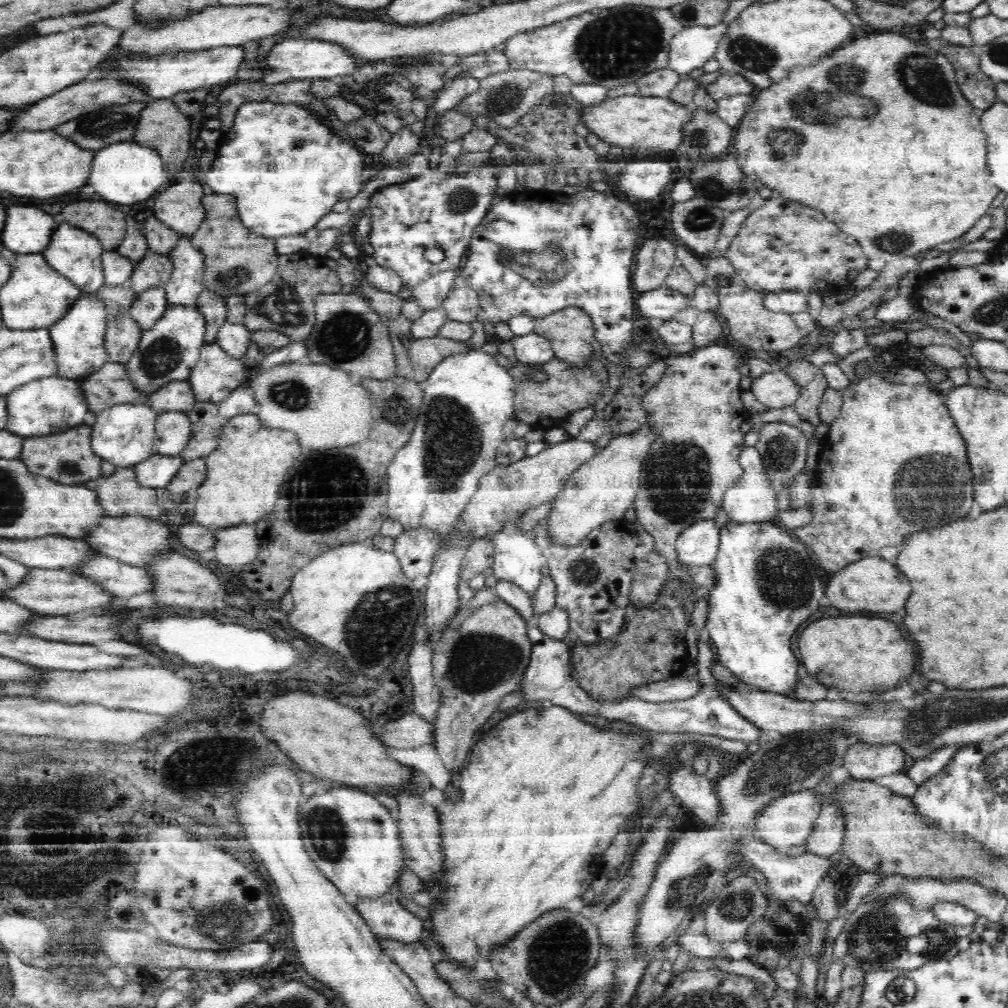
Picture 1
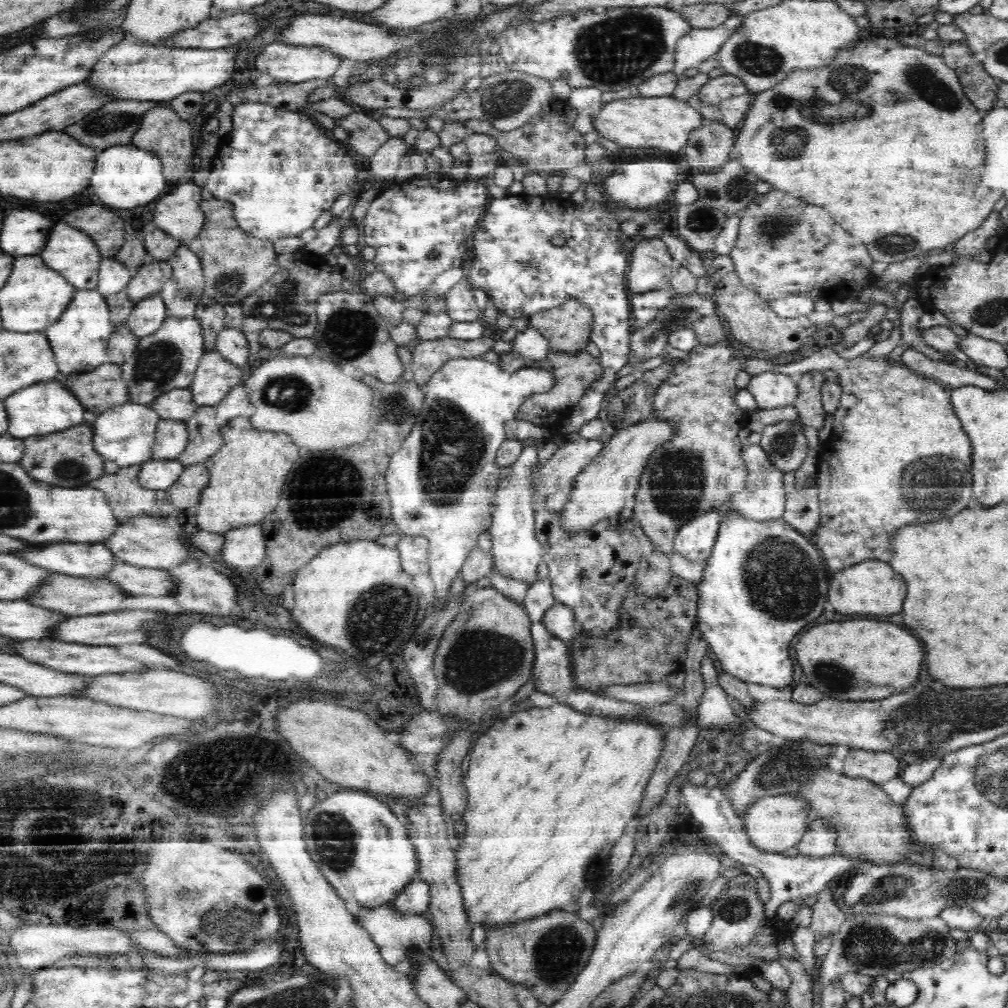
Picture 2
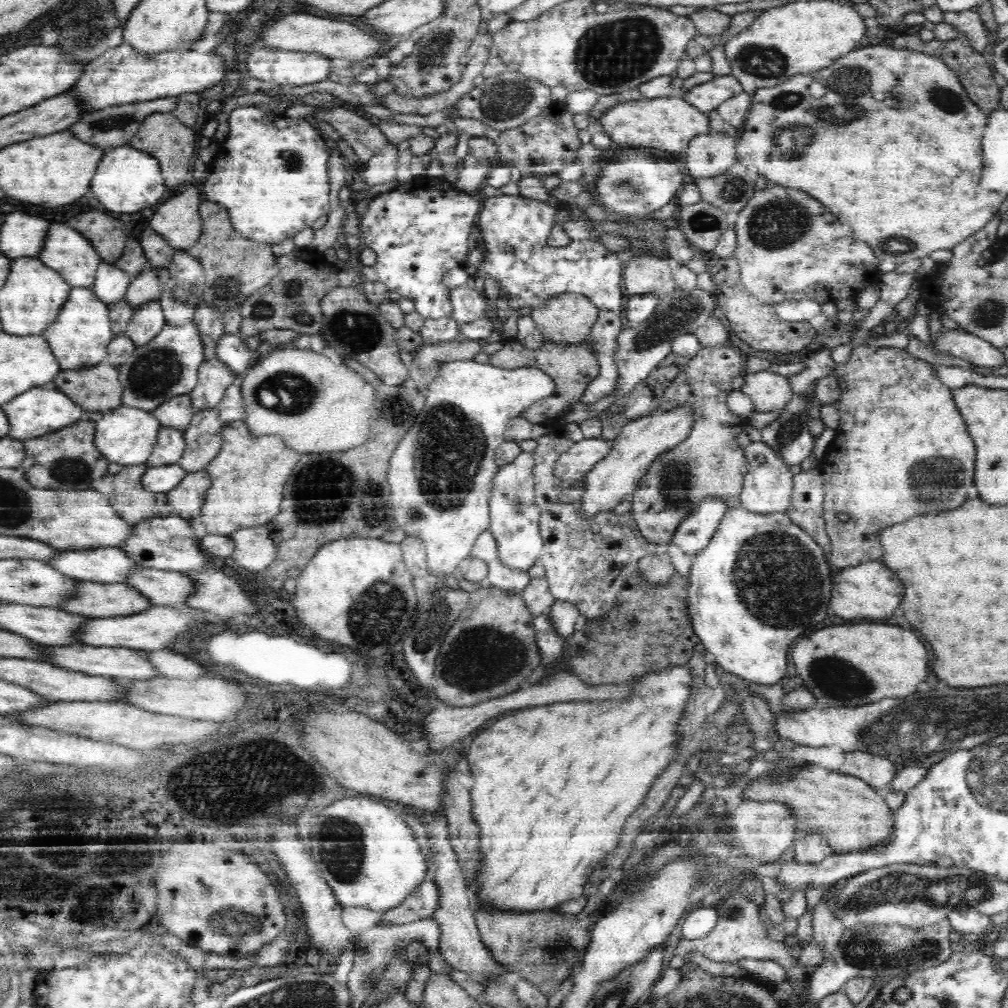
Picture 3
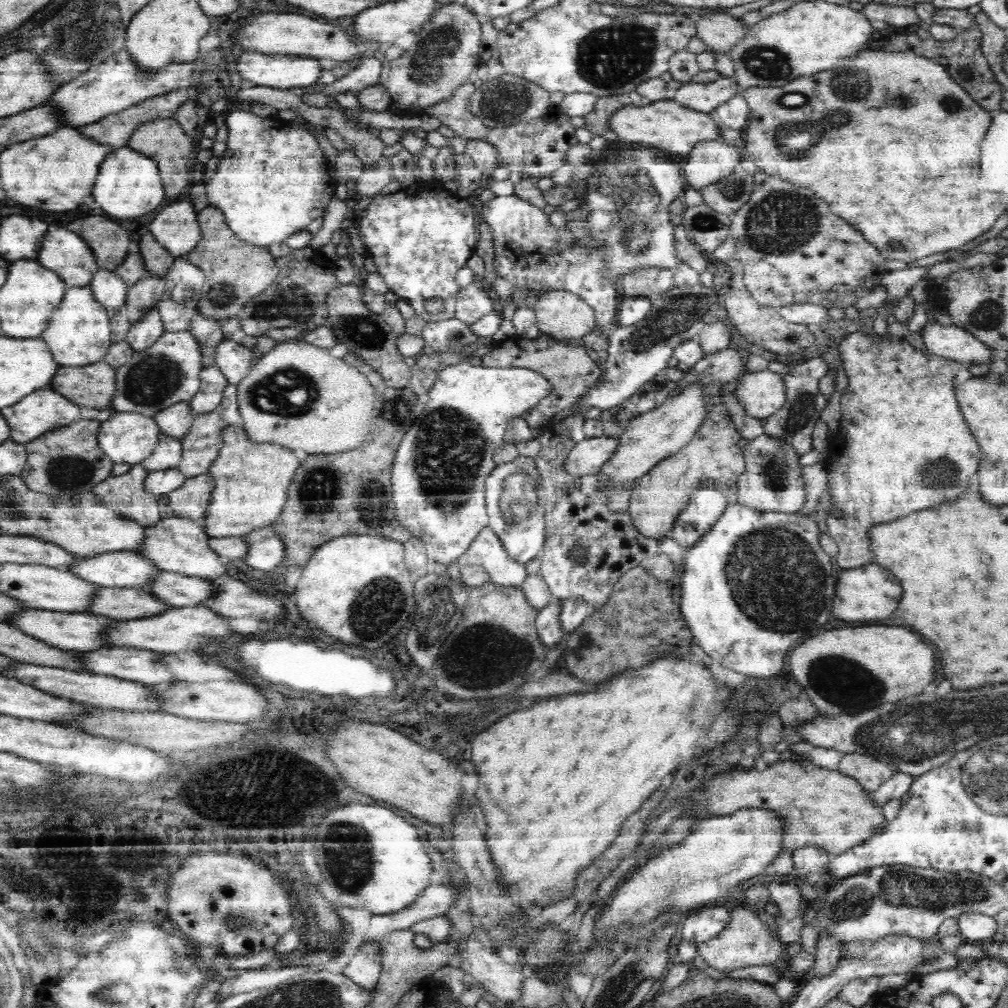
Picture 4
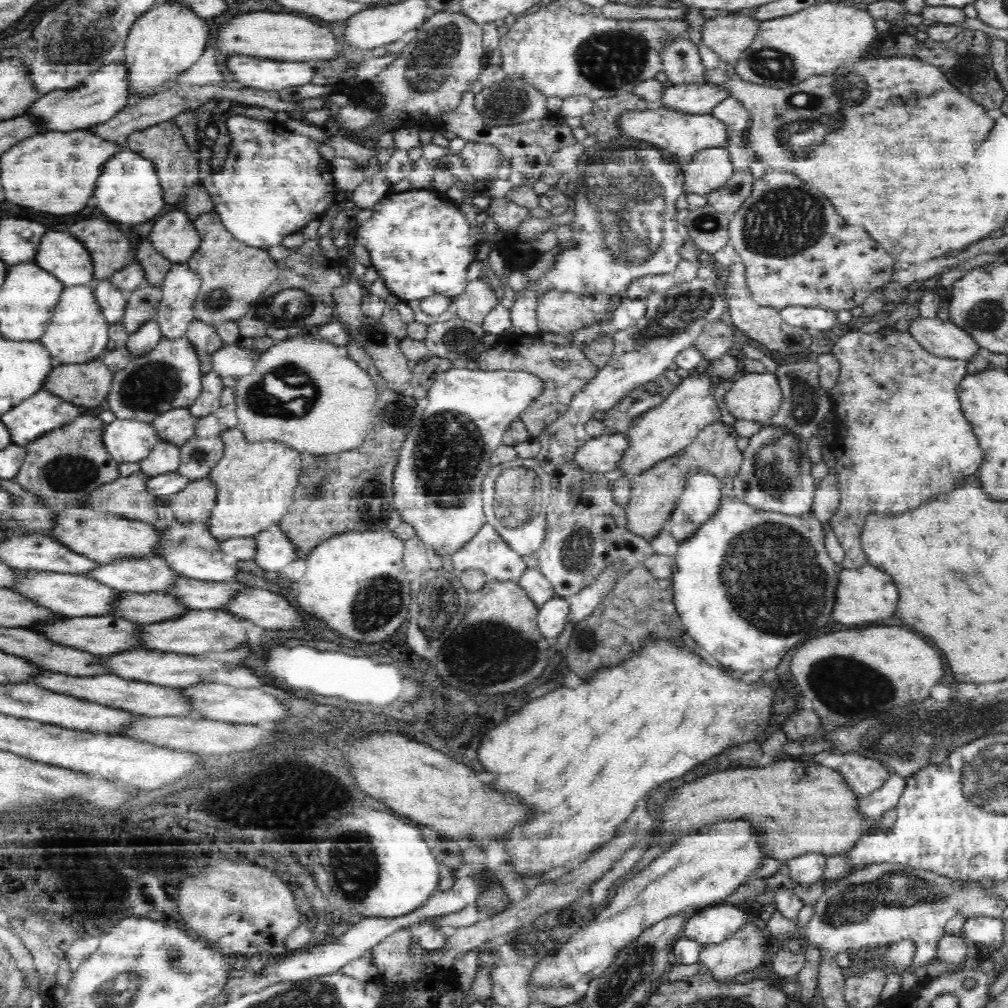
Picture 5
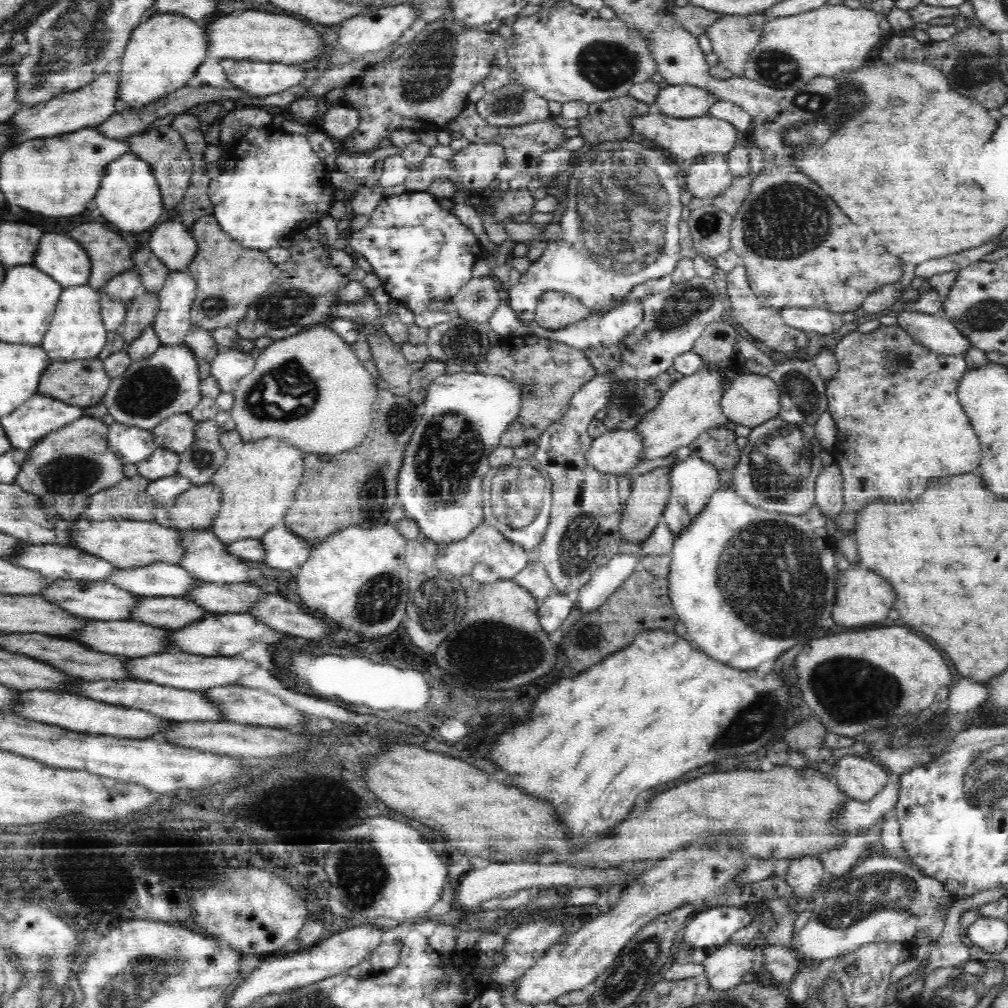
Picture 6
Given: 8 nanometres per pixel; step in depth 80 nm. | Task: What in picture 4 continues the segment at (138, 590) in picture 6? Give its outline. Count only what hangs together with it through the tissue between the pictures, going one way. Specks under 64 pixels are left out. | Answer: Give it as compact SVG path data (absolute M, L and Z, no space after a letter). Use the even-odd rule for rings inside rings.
M126 550L92 557L75 556L66 569L79 578L108 588L145 588L162 572L146 556Z

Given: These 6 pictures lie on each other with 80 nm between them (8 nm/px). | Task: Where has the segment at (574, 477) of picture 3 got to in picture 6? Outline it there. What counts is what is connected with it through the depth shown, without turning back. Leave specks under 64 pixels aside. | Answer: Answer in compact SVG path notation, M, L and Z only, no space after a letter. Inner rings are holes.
M632 429L610 431L594 438L583 458L600 472L624 477L644 462L638 456L642 456L642 438Z

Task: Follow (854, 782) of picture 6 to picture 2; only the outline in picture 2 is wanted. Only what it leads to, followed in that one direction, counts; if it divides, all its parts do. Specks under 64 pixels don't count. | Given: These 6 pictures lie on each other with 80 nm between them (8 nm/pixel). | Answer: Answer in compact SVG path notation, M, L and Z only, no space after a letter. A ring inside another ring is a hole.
M852 748L844 760L843 774L880 785L899 776L898 759L891 752Z

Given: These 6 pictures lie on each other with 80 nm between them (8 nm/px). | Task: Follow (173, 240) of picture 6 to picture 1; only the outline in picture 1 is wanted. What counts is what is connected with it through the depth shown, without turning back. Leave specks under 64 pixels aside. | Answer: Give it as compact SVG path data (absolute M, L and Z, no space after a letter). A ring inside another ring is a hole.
M180 182L170 186L155 200L155 217L183 236L191 236L205 218L202 186L199 182Z

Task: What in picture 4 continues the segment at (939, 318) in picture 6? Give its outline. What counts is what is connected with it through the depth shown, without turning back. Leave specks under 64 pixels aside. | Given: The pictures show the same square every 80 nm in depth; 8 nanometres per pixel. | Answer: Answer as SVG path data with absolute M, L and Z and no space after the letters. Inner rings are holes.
M932 320L926 323L919 334L932 355L945 359L961 363L990 364L992 356L1007 356L1006 350L994 350L978 340L978 337L954 325L944 326Z

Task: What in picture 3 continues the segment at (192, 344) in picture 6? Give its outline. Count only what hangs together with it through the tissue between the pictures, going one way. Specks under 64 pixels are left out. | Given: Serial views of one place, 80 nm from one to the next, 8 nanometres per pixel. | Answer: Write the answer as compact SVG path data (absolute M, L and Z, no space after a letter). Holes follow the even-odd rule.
M202 302L196 309L192 322L198 326L201 333L203 344L203 360L215 358L215 348L220 340L220 336L224 333L224 325L222 325L221 312L213 305Z

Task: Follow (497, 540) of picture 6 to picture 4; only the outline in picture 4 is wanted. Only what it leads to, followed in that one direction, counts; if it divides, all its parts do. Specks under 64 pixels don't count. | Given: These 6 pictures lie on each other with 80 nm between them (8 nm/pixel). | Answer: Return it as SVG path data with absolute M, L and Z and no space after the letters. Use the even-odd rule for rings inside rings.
M489 526L480 532L465 554L459 556L458 565L480 565L490 574L492 583L503 587L520 587L528 576L525 564L508 555L499 537Z

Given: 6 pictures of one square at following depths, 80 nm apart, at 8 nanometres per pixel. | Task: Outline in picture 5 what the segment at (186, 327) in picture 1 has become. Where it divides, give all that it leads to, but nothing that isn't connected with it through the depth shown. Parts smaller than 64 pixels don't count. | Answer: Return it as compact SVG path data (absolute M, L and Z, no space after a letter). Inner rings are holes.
M163 337L145 355L133 356L126 368L113 376L105 400L117 417L149 421L174 408L190 408L201 393L201 359L188 337Z

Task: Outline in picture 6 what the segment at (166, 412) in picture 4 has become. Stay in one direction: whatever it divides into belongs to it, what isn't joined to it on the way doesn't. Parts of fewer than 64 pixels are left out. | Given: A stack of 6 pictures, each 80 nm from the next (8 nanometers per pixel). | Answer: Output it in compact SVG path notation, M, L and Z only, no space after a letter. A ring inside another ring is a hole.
M189 413L172 414L170 418L164 418L164 422L151 430L155 448L184 452L194 440L196 427L197 422L191 419Z

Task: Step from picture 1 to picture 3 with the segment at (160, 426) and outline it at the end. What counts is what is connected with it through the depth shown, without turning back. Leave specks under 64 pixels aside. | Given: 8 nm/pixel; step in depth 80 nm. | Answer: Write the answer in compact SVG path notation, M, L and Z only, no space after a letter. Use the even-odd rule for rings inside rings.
M161 426L148 465L176 464L185 449L184 432Z

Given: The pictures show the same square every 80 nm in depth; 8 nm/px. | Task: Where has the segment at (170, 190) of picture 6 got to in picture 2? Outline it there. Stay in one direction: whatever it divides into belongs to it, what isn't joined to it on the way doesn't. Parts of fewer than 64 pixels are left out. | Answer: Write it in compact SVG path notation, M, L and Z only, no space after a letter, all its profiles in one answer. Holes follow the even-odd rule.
M156 106L154 109L148 110L142 117L139 129L135 132L130 143L136 148L148 149L161 160L168 186L189 176L191 161L195 156L192 126L189 122L182 120L170 106Z

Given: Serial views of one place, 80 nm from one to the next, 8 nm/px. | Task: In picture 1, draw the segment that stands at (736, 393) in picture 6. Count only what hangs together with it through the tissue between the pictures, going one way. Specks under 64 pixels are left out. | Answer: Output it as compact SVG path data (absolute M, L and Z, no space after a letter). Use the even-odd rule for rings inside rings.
M775 368L774 372L753 377L750 390L764 406L782 408L798 400L800 387L788 373Z

